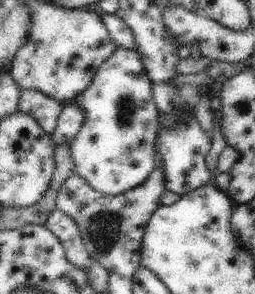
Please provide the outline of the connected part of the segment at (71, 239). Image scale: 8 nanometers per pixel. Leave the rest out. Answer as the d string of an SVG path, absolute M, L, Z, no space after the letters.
M60 209L53 210L45 226L50 229L64 247L66 258L80 268L91 267L91 254L85 249L80 227Z

